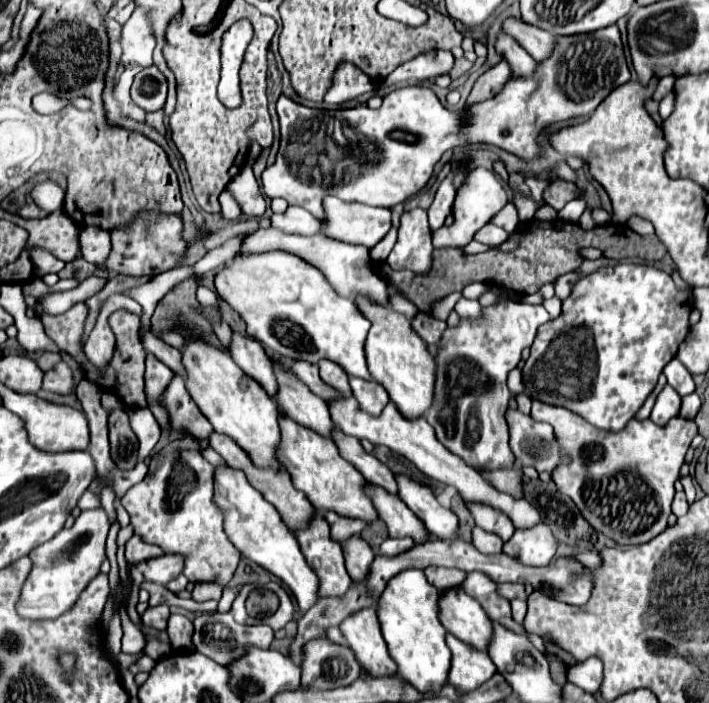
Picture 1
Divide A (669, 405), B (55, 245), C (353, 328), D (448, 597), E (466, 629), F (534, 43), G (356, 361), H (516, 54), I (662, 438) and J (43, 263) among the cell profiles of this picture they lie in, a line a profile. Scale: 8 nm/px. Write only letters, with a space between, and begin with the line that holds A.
A
B
C G
D E
F
H
I
J

